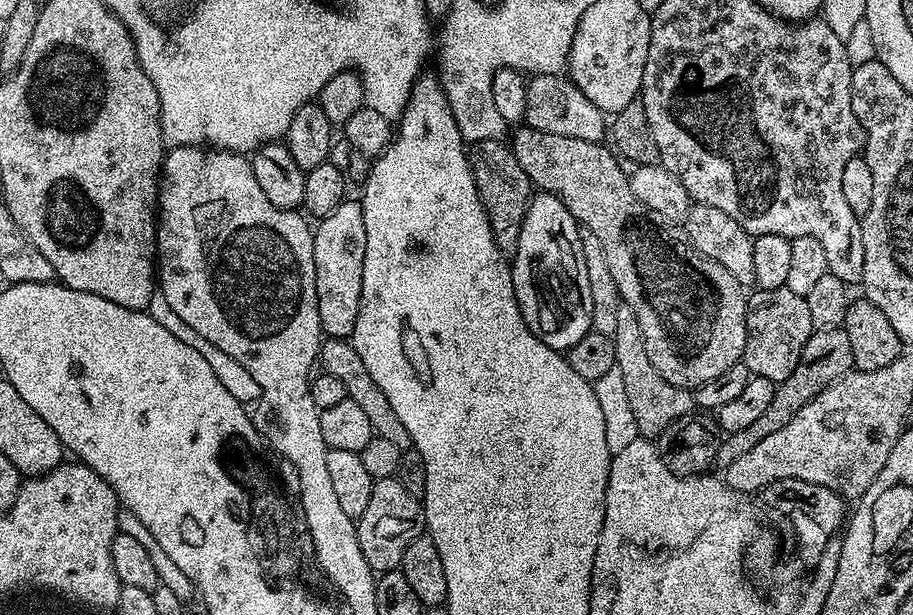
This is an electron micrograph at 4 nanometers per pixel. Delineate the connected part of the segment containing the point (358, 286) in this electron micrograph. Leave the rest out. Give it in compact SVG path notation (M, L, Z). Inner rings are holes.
M346 198L336 207L329 216L319 217L318 223L315 225L312 233L312 241L314 242L314 266L316 267L316 297L318 298L318 318L320 319L320 331L325 337L334 340L348 340L354 330L354 322L358 322L358 306L362 298L362 266L366 258L366 218L364 217L364 205L352 201L352 198Z

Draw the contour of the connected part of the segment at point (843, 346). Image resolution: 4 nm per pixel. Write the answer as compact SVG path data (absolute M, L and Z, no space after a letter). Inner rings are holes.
M843 327L815 329L802 350L798 366L794 366L794 374L777 384L776 393L766 414L762 414L762 418L757 418L751 426L746 426L746 430L738 430L721 439L715 467L720 470L728 468L734 458L747 454L753 446L762 442L762 438L770 438L774 430L782 430L782 426L786 426L786 422L790 422L790 418L794 418L794 414L798 414L798 410L802 410L806 402L813 400L823 388L829 388L833 382L853 371L853 368L854 350L850 350L850 338L846 338Z

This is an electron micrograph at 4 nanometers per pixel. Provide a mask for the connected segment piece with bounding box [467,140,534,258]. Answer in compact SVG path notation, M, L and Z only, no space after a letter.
M500 140L475 141L467 149L467 153L468 164L472 167L472 177L482 206L488 215L498 250L505 258L511 258L516 254L518 234L522 230L528 203L534 195L530 178L526 178L522 166L518 166L518 160L514 158L511 147Z

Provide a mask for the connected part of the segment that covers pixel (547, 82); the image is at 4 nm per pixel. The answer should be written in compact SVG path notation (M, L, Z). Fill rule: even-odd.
M567 75L537 76L527 81L526 110L524 120L527 127L542 130L546 134L562 134L562 138L578 138L581 142L601 143L609 131L610 124L606 113L598 110L578 86Z

